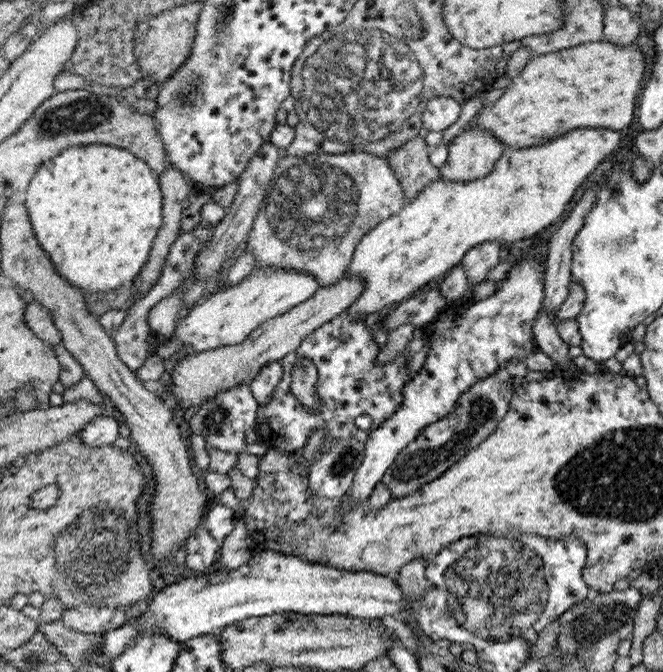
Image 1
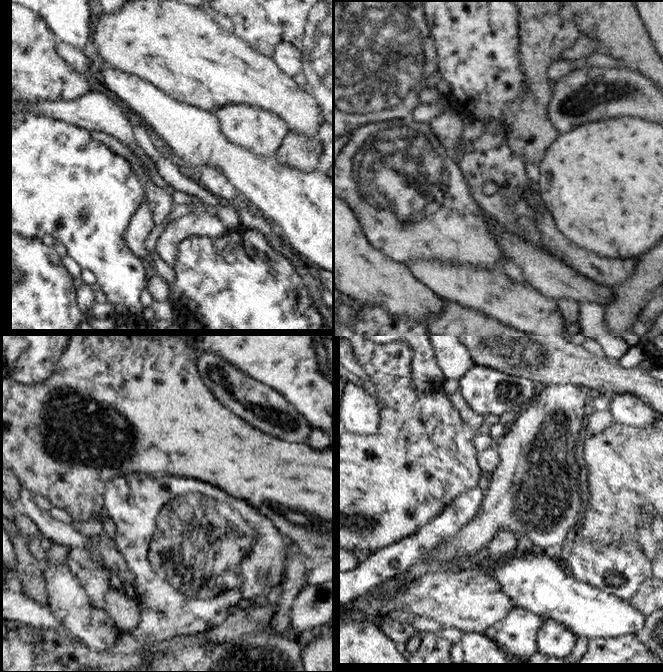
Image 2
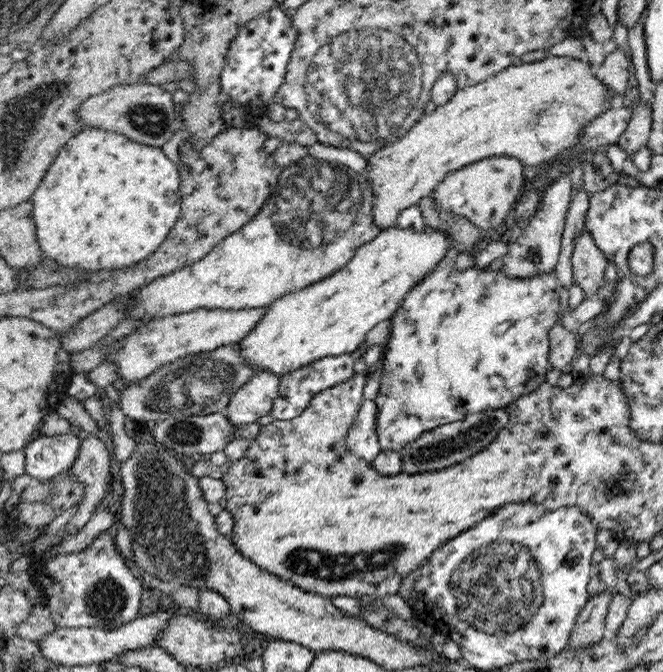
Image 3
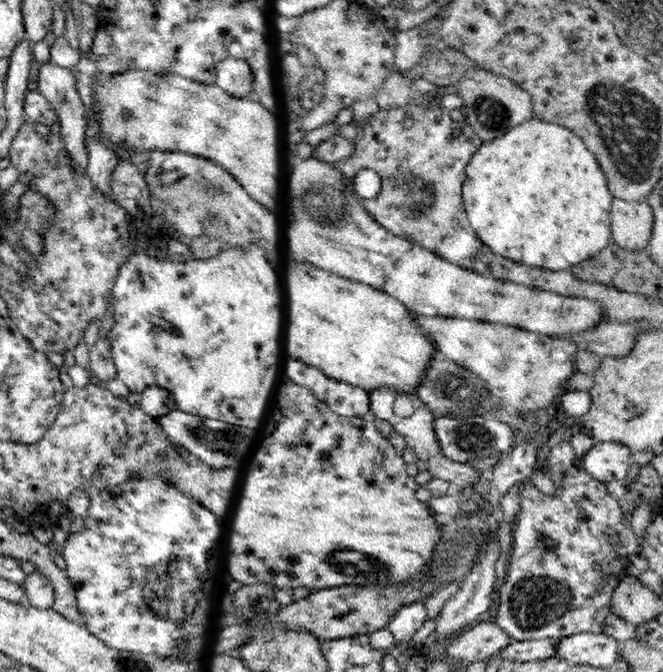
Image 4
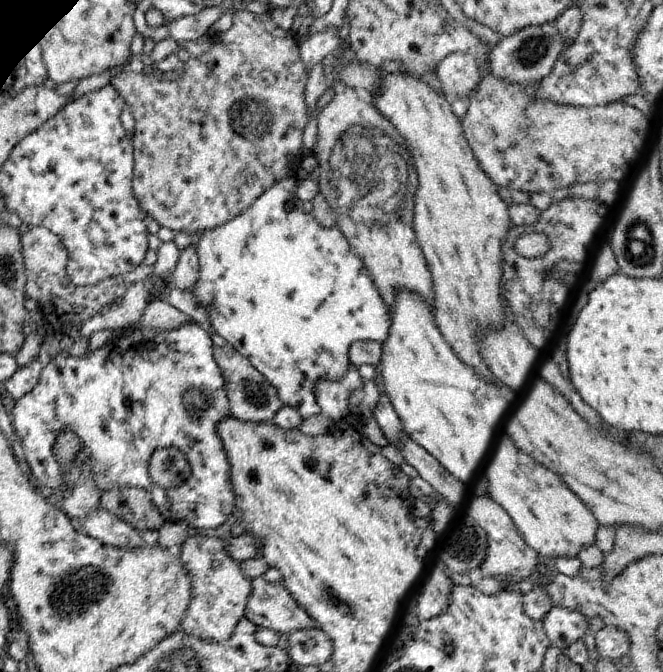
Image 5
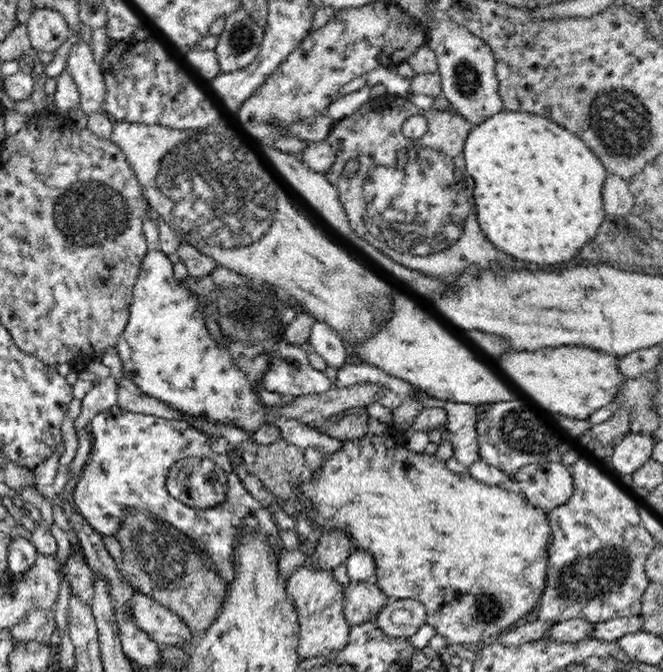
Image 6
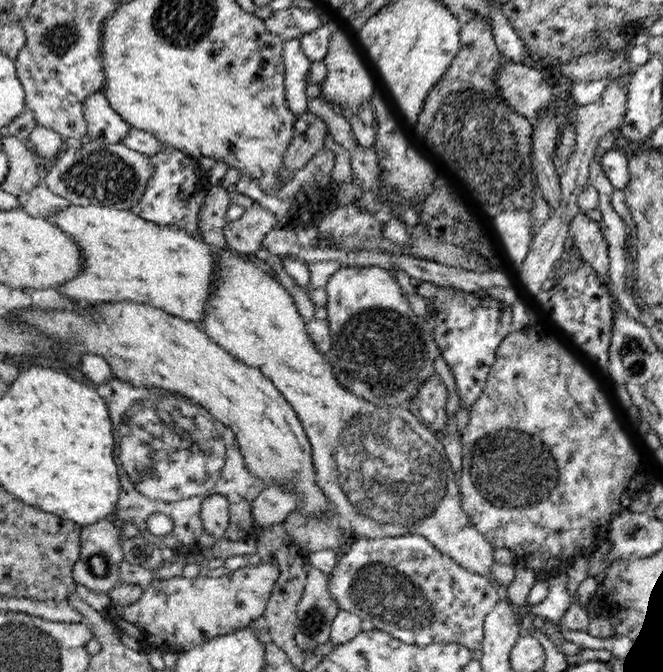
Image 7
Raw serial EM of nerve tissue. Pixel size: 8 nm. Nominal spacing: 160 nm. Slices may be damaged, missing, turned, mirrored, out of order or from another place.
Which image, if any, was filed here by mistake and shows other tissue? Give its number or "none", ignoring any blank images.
none

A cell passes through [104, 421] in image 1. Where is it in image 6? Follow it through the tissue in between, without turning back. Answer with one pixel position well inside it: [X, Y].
[628, 455]

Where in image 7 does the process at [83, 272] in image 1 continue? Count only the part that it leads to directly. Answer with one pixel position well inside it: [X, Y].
[51, 446]

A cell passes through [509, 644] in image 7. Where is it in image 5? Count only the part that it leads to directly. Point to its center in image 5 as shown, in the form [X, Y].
[312, 50]

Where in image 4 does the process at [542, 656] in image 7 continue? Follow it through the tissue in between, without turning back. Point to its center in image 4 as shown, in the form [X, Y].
[36, 13]

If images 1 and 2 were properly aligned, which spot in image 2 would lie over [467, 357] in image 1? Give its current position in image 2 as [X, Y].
[250, 310]

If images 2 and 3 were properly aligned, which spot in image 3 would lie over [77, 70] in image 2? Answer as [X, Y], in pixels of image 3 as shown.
[650, 125]

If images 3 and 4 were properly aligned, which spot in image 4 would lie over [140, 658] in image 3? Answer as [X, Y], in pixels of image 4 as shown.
[497, 661]

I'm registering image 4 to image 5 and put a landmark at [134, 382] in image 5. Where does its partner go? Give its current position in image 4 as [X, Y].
[138, 505]

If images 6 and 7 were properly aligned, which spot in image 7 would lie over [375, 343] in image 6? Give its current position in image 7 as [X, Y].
[257, 294]

